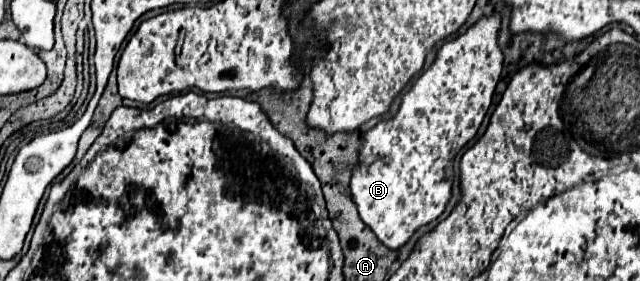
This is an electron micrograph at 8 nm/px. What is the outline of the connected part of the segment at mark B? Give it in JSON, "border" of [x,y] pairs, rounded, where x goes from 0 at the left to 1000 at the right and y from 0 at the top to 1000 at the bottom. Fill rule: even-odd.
{"border":[[[755,57],[748,78],[730,100],[727,121],[695,149],[677,228],[652,278],[642,320],[630,342],[620,406],[608,427],[595,427],[589,448],[567,477],[567,512],[561,534],[558,591],[552,591],[548,626],[548,712],[558,733],[561,776],[583,819],[595,868],[611,890],[623,890],[658,804],[686,776],[705,712],[705,669],[711,633],[711,555],[717,534],[745,477],[764,377],[770,356],[773,306],[786,242],[786,185],[780,171],[783,57]],[[695,363],[733,363],[723,391],[705,391]]]}

